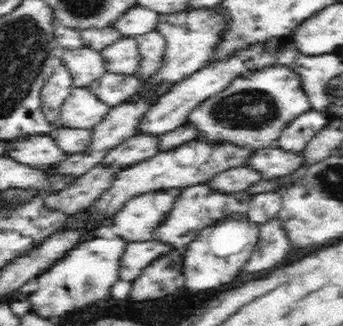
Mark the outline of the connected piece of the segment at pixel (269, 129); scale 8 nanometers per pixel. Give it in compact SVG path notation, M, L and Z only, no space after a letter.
M273 66L245 74L245 77L234 81L228 90L209 98L208 101L197 106L197 109L189 114L187 122L191 121L197 125L197 129L199 129L197 139L203 141L229 141L239 146L253 147L253 149L259 150L274 145L275 140L279 138L281 131L290 121L311 109L311 103L308 94L305 93L301 75L292 66Z

